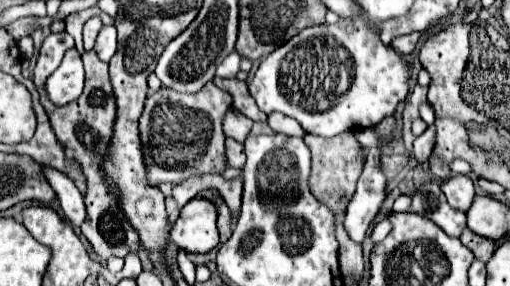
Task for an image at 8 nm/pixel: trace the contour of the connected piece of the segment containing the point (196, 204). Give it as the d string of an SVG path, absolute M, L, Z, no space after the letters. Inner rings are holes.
M195 196L191 198L183 208L181 214L177 218L177 222L171 228L171 240L175 242L177 248L183 248L185 252L209 252L211 248L215 248L219 244L219 232L217 232L217 208L213 202L209 202L207 198Z

